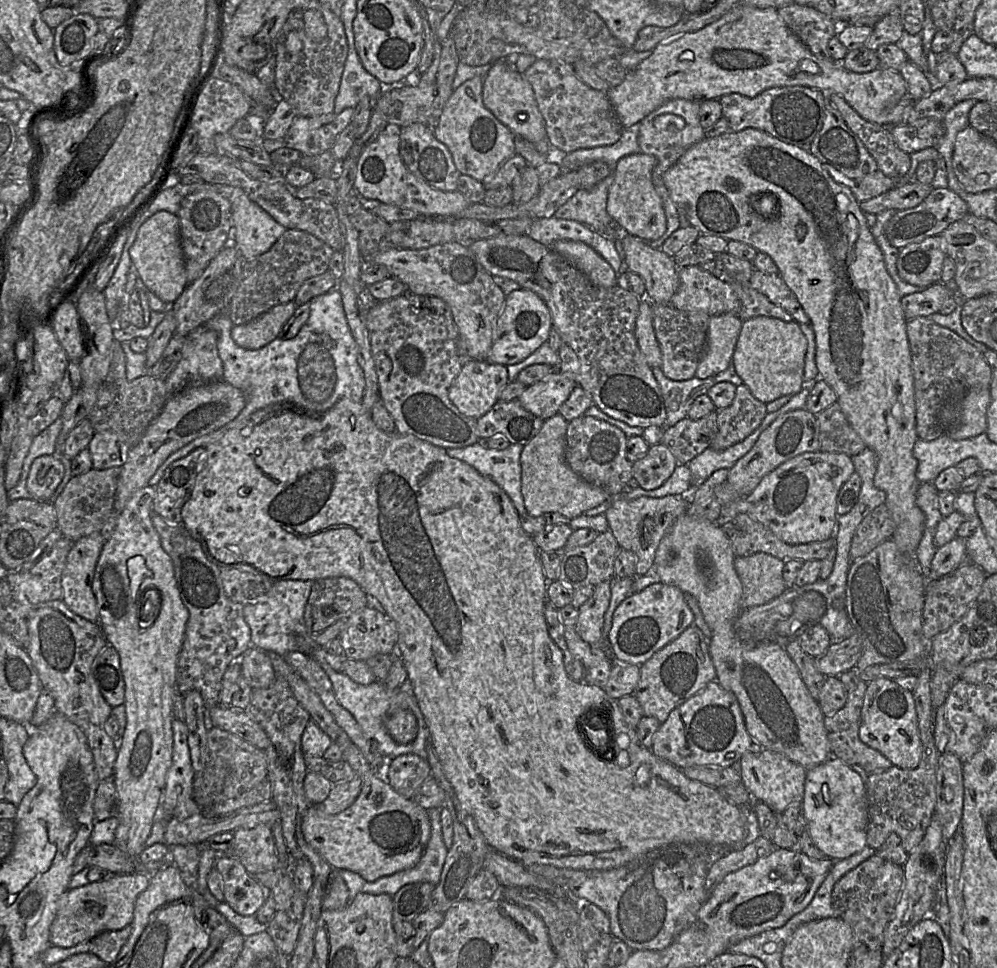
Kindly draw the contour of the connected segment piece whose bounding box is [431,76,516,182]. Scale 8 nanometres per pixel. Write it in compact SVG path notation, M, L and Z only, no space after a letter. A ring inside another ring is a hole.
M480 76L462 83L453 91L437 125L431 127L435 137L450 150L459 172L481 182L516 154L515 135L483 103L483 84L484 77Z

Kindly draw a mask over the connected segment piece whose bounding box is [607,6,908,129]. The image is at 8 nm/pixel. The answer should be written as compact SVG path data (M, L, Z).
M737 6L698 31L685 33L679 38L658 44L647 59L627 72L620 85L609 89L607 96L623 128L626 129L669 100L702 102L719 100L731 93L753 98L769 88L785 86L814 88L822 91L826 97L838 94L862 118L881 126L893 126L889 123L889 113L908 96L906 82L899 71L880 66L870 72L855 73L846 70L841 63L820 59L791 31L776 8L758 9L749 6Z

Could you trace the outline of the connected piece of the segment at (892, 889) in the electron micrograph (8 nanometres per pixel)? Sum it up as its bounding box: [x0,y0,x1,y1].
[832,853,904,948]

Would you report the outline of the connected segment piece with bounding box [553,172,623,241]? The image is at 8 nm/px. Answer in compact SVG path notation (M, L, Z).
M614 172L592 189L578 189L566 203L556 210L553 216L578 221L613 241L618 239L623 229L616 225L607 213L607 198L613 180Z

